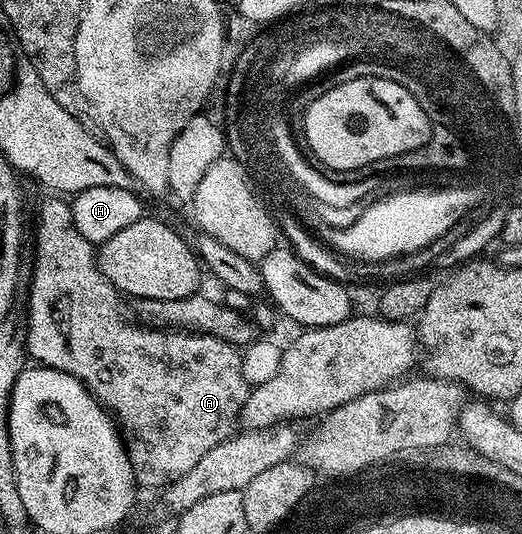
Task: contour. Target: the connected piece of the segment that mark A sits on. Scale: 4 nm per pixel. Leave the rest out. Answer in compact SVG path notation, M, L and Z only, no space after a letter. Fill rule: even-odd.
M47 197L39 207L39 216L35 219L35 264L31 267L31 288L27 291L27 319L25 330L27 332L27 354L38 366L52 367L61 373L69 373L77 377L87 387L87 391L96 401L113 416L116 424L126 436L125 446L131 468L135 474L136 484L140 488L156 487L162 489L177 481L177 477L185 477L213 445L228 438L236 430L237 420L240 418L243 406L249 394L249 384L242 375L242 354L240 348L225 340L219 340L215 335L200 333L197 330L186 329L160 329L154 325L144 325L142 322L130 323L123 316L124 296L101 273L97 262L96 248L73 225L70 202L59 197Z

